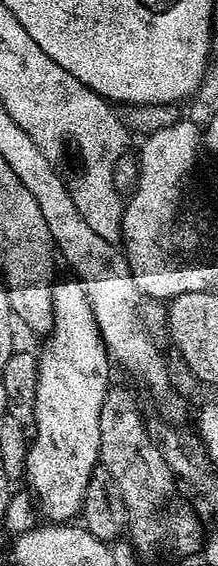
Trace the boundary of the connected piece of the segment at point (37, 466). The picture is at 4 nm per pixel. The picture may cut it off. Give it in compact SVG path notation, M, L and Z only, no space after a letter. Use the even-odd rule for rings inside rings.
M69 277L66 283L61 281L53 284L53 328L50 329L47 338L44 340L45 348L39 351L38 363L38 393L35 397L35 409L32 423L35 425L36 438L28 444L29 452L25 458L25 474L24 478L29 479L27 484L28 490L31 492L32 498L35 500L36 506L39 508L40 514L45 515L50 524L61 525L66 521L73 521L81 514L81 506L83 505L83 497L87 493L87 481L91 477L91 473L99 465L101 458L101 434L99 433L99 413L103 409L103 401L107 397L111 386L109 380L109 363L111 364L111 352L105 345L105 338L101 336L101 329L97 324L95 313L91 309L91 301L85 292L85 286L82 285L80 279Z

